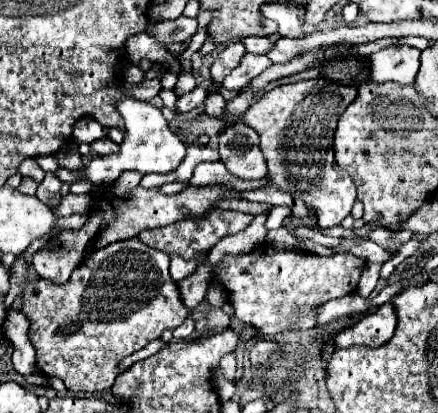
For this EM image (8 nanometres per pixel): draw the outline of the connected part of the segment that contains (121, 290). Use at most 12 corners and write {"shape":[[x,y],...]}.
{"shape":[[93,250],[27,282],[39,372],[109,390],[189,316],[169,256]]}

